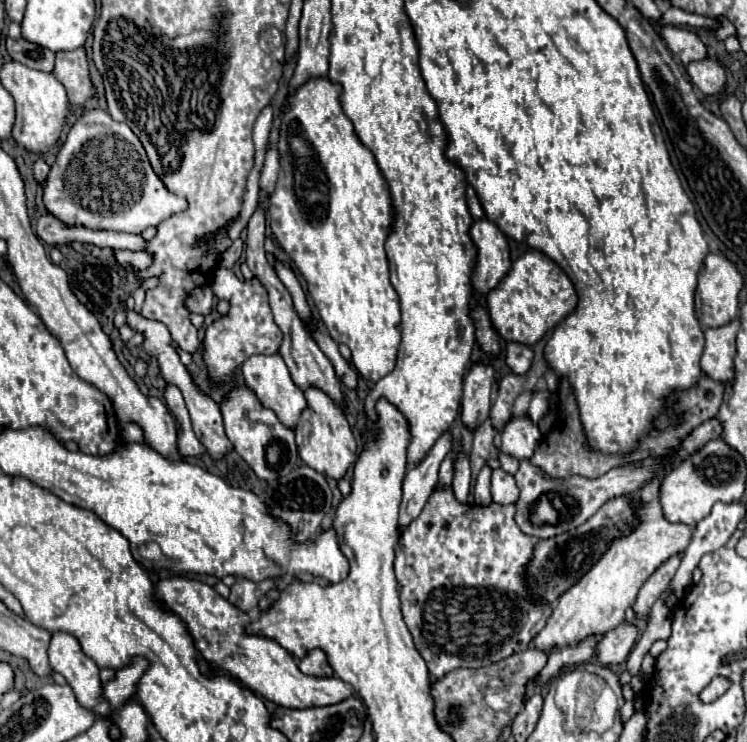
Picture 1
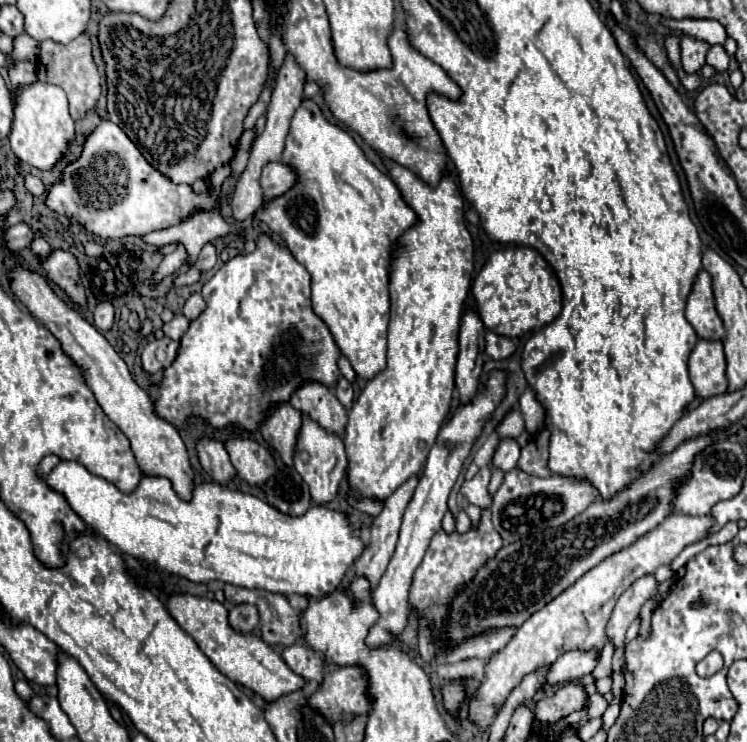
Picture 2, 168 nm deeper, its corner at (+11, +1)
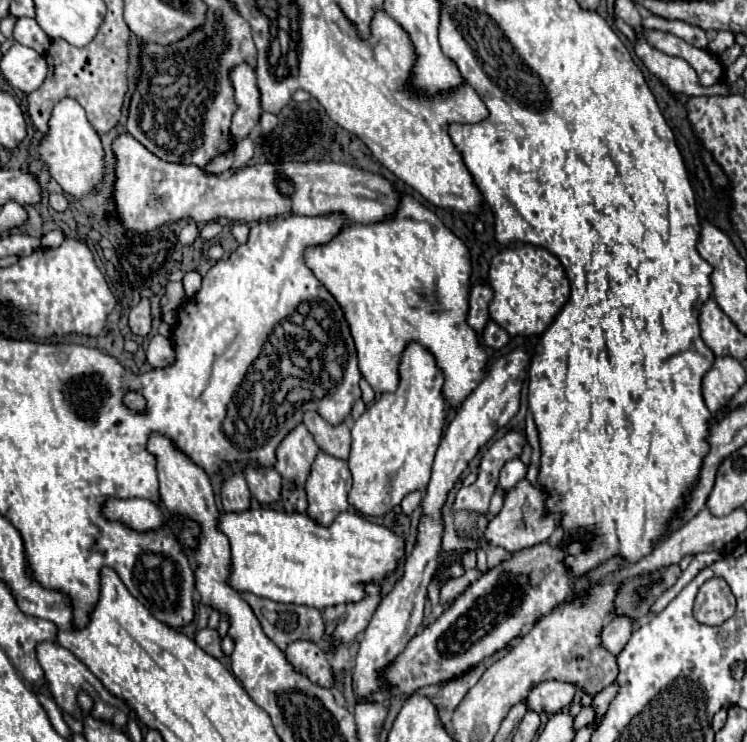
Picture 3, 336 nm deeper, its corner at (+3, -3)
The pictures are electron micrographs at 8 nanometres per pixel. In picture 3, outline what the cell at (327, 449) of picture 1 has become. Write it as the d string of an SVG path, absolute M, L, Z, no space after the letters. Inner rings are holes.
M318 452L312 472L306 480L308 494L308 516L312 516L318 524L332 524L332 520L348 510L348 492L352 482L348 462L328 456L326 452Z

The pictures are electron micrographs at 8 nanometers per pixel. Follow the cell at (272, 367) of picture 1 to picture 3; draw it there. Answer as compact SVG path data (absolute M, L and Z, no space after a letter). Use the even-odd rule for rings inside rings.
M298 424L280 442L280 446L276 450L274 468L282 474L282 478L292 480L296 484L304 484L318 450L320 448L314 442L308 428L304 424Z

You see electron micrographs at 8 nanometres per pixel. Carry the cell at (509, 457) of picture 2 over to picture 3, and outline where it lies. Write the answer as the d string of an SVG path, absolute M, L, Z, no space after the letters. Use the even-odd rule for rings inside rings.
M512 458L512 460L508 460L504 466L502 466L502 470L500 470L500 488L502 490L508 490L508 488L512 488L516 482L520 482L524 476L526 476L526 470L528 470L528 466L520 460L520 458Z

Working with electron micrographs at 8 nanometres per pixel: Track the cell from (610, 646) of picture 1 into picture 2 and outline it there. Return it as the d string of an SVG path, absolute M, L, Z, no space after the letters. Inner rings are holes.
M580 650L566 652L548 668L544 688L540 688L540 690L550 690L550 688L562 686L566 682L580 680L582 676L590 674L596 668L596 664L598 664L596 658L598 658L596 650L592 650L592 652L580 652Z

